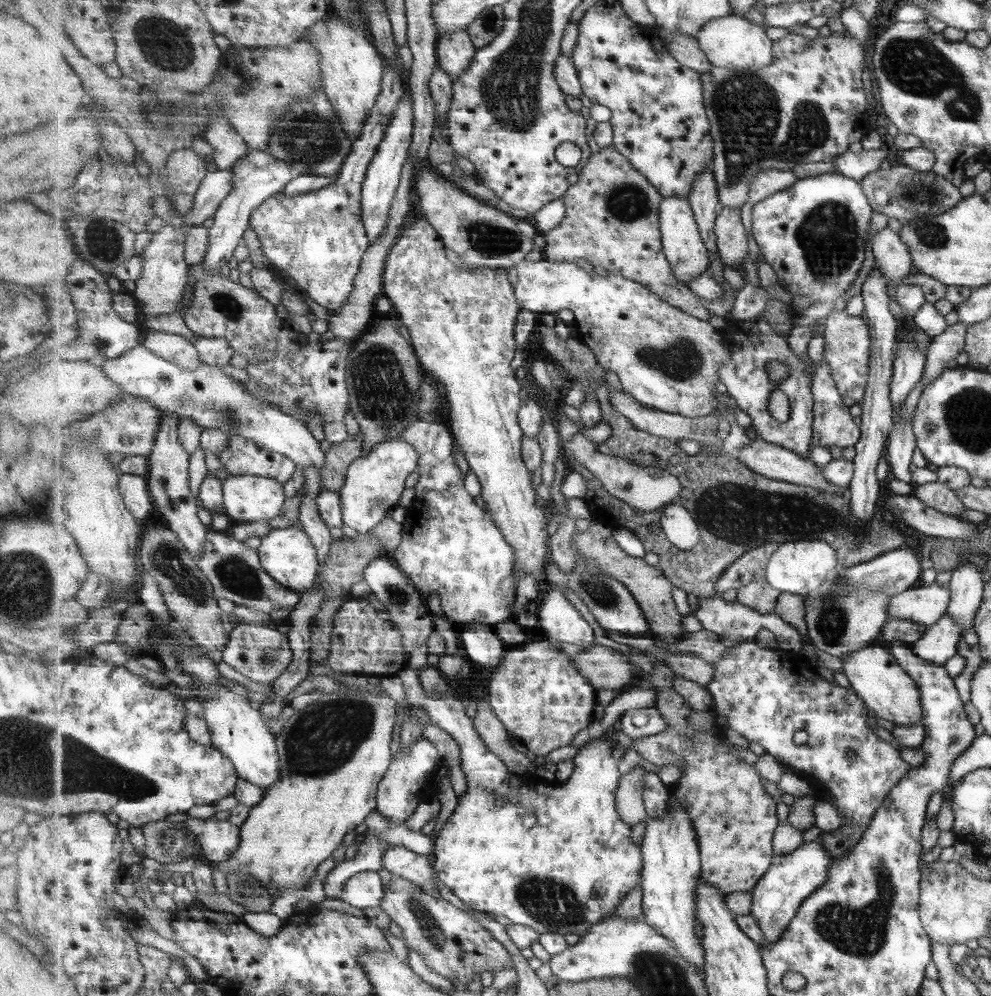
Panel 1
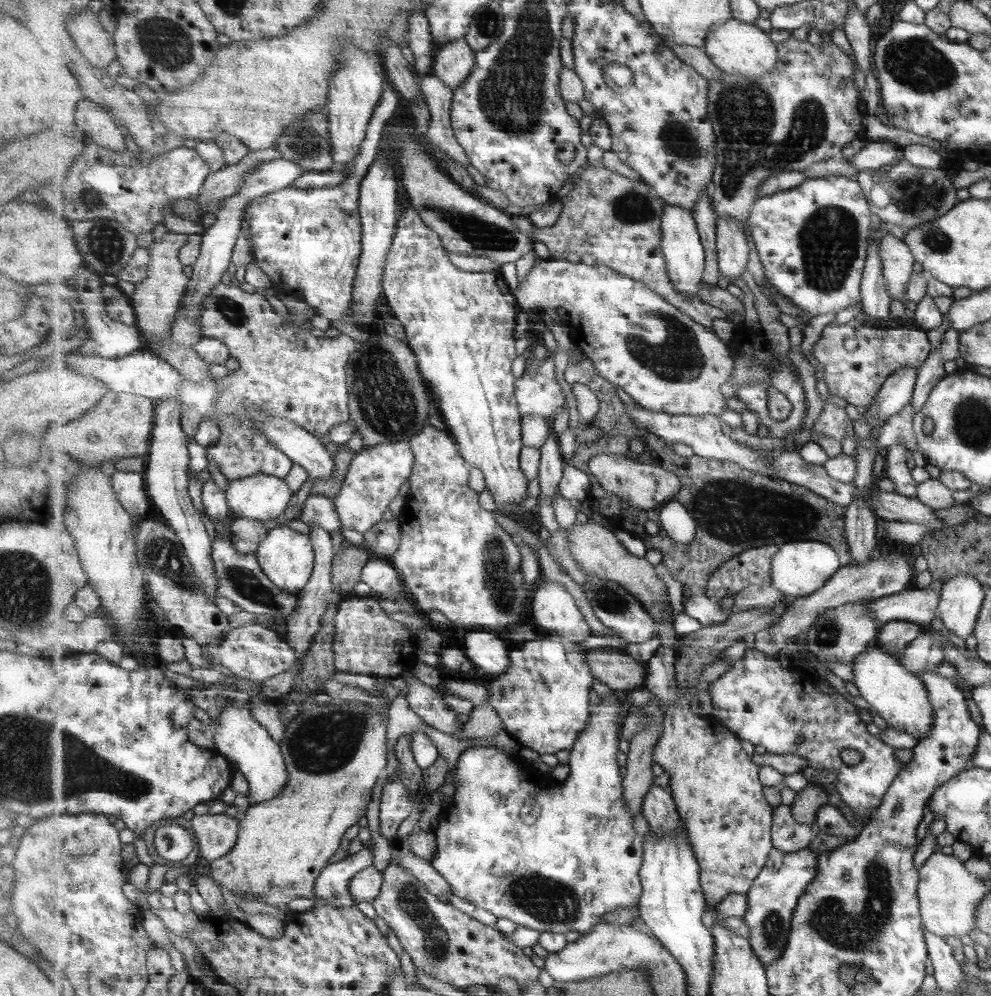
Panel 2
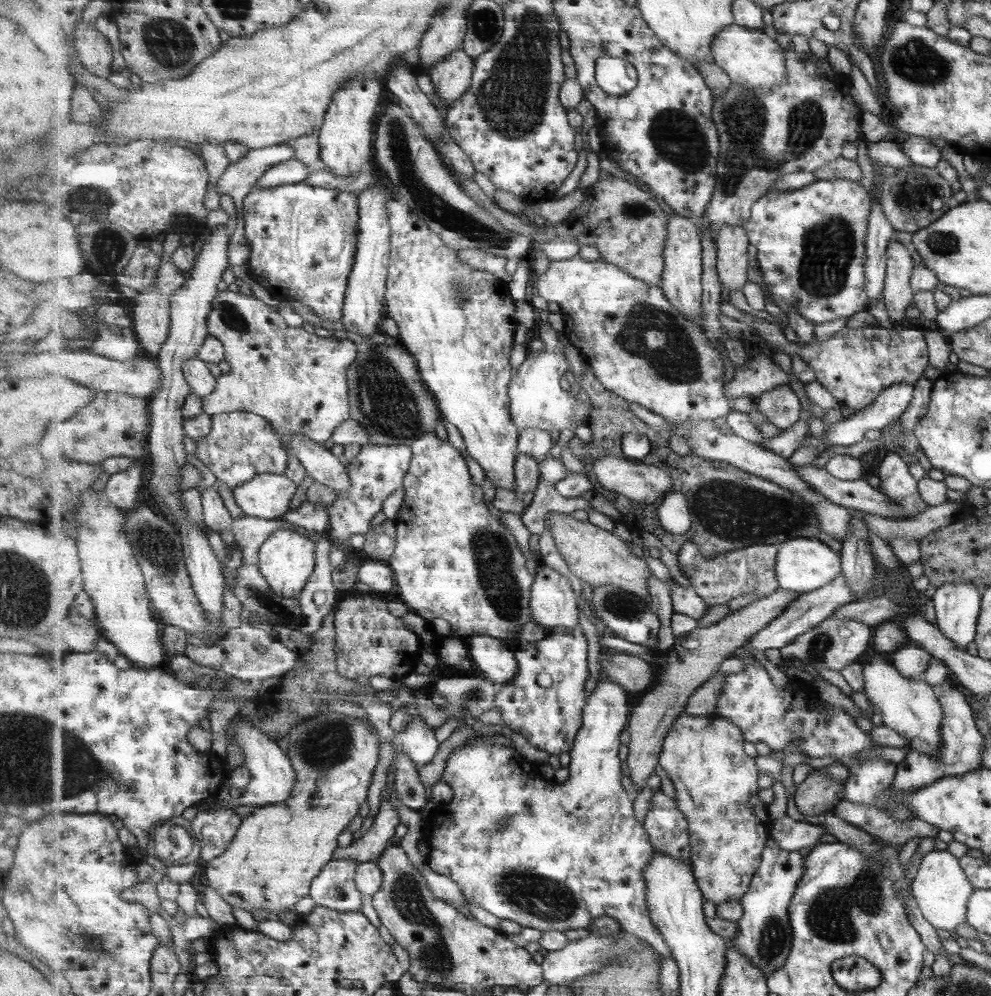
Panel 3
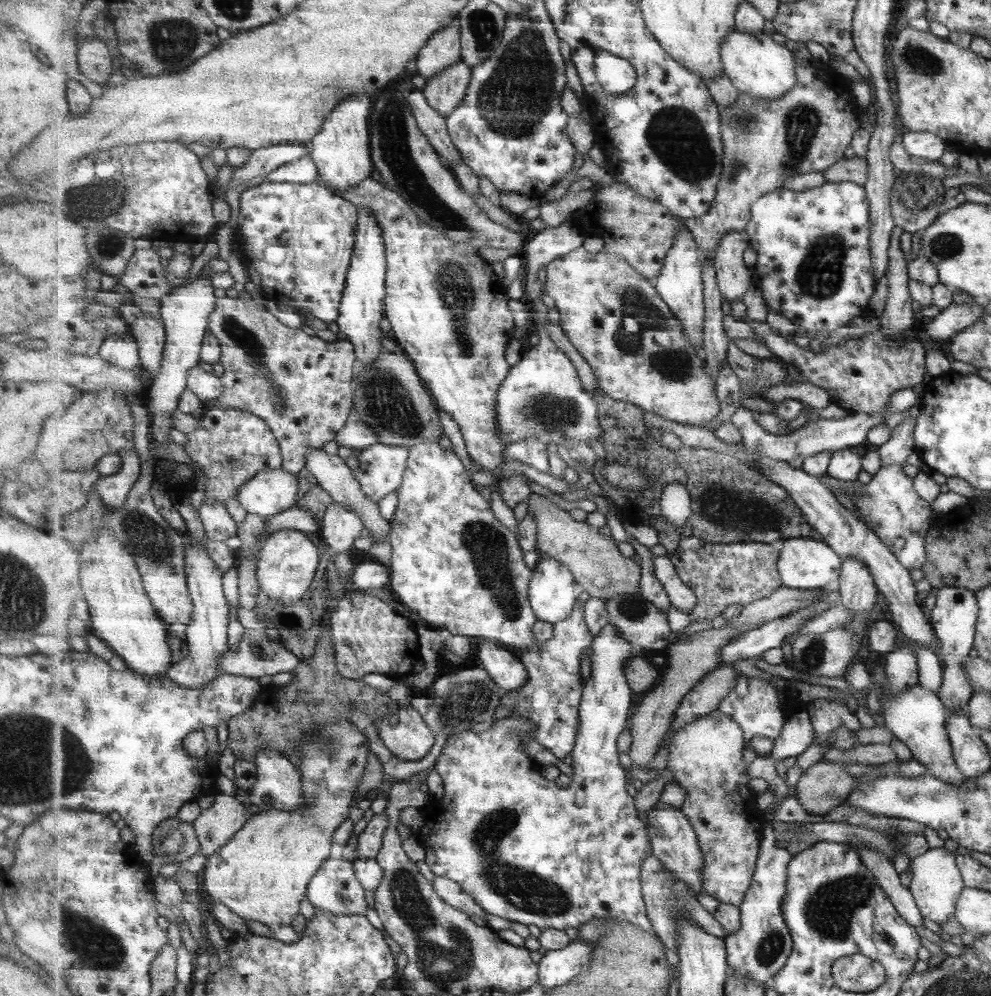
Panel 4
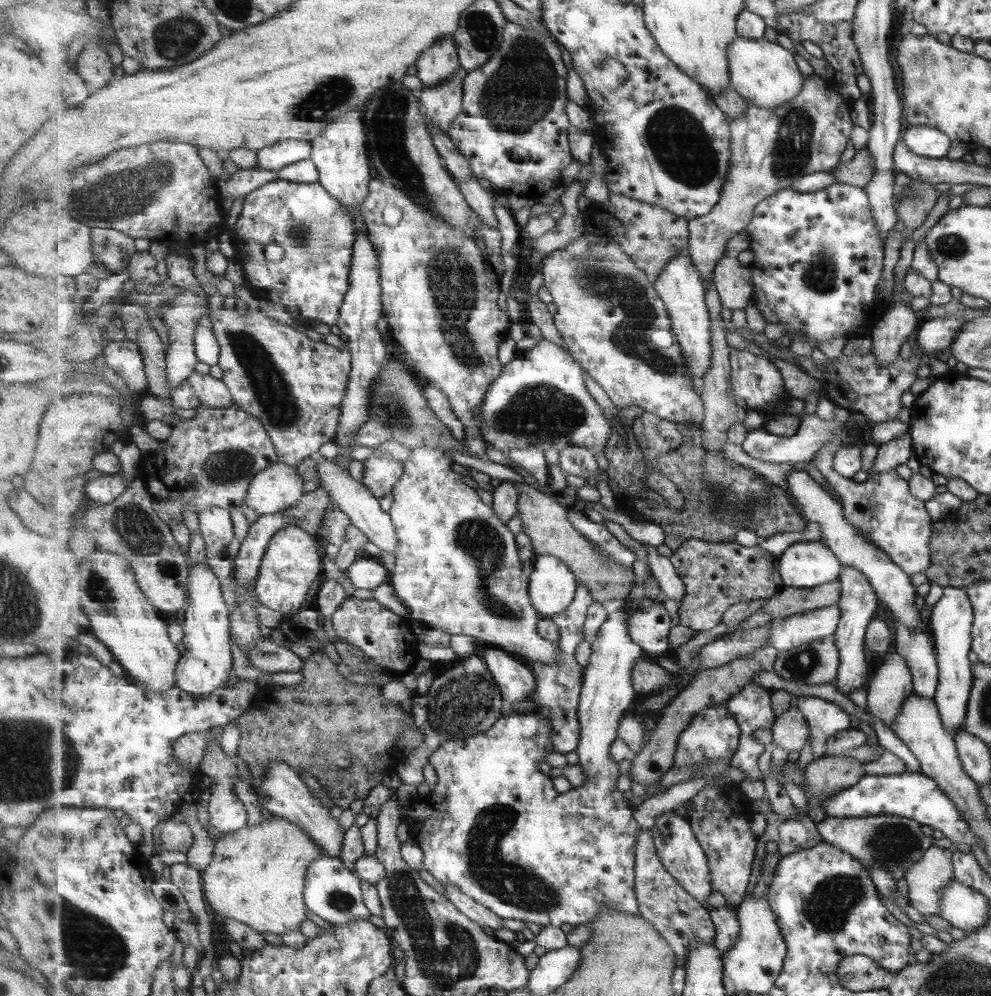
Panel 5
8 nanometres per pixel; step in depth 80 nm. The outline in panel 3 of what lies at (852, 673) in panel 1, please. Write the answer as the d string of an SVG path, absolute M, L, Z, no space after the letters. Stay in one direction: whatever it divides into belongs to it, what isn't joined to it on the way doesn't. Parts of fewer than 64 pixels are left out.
M871 651L869 659L861 666L863 694L871 706L879 709L881 724L902 736L908 749L928 756L936 754L942 746L942 716L940 702L937 702L937 691L922 679L903 678L890 661L880 656L880 652Z

